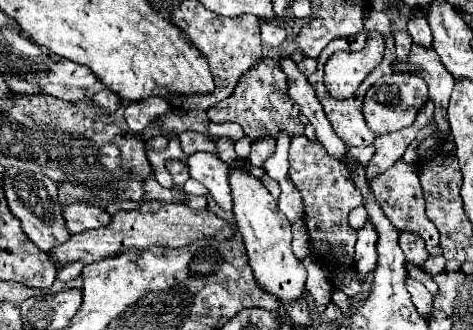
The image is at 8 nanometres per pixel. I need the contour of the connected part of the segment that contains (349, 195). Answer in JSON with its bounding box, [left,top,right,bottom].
[288,136,362,278]

